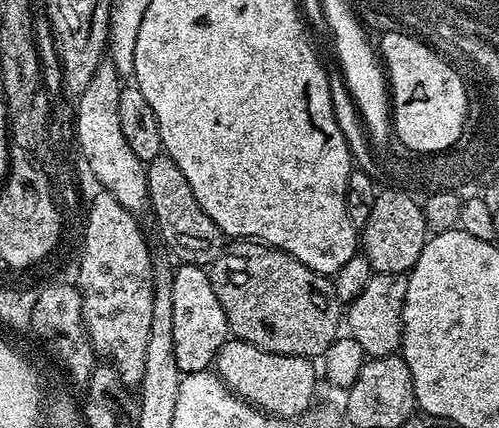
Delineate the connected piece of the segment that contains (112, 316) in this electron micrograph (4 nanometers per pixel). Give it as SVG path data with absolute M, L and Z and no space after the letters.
M98 191L94 202L88 205L87 217L90 220L90 249L87 249L82 268L76 272L76 284L82 290L82 321L86 325L86 336L93 343L95 354L109 359L120 372L123 385L138 387L144 375L144 355L148 355L148 331L152 331L156 261L150 258L150 245L138 226L139 218L129 213L111 193Z

